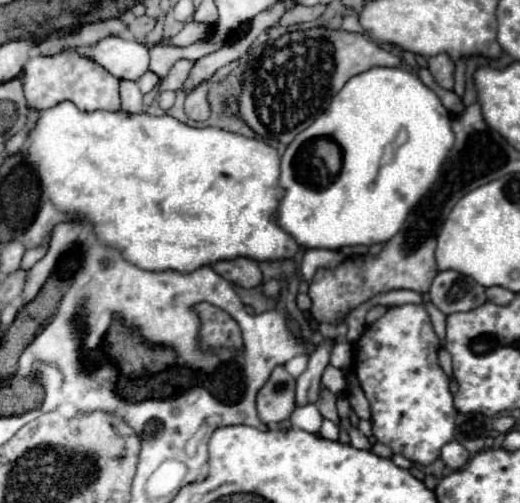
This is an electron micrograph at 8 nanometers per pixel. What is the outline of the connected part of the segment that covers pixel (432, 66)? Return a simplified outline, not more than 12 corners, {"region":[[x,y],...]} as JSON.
{"region":[[448,54],[428,58],[434,80],[452,90],[454,60]]}

